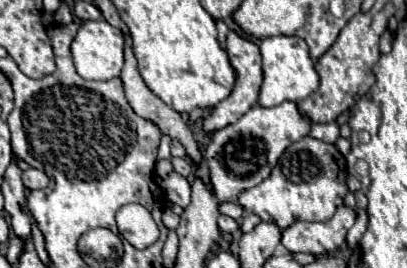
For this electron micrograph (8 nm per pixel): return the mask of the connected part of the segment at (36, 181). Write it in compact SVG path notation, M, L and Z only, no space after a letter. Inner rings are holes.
M39 169L23 171L23 185L27 189L45 189L49 185L49 177Z

